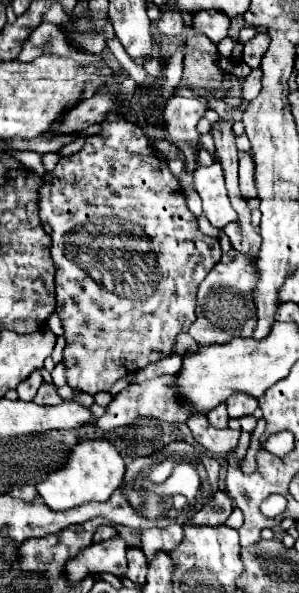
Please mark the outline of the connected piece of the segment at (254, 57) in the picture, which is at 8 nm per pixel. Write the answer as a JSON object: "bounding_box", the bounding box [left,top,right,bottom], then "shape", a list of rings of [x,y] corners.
{"bounding_box":[242,34,270,68],"shape":[[[256,34],[252,40],[248,40],[248,42],[244,44],[242,60],[244,60],[250,68],[260,66],[260,60],[262,60],[264,52],[268,50],[268,44],[270,44],[268,34]]]}

